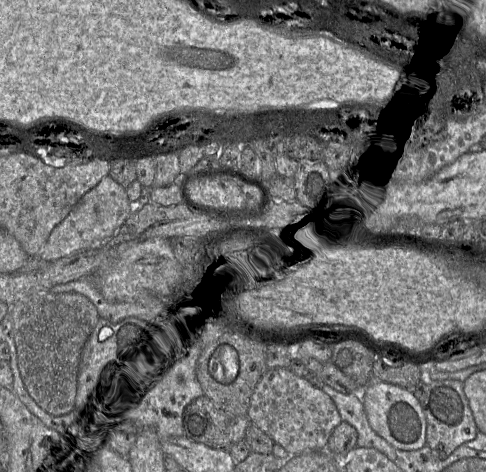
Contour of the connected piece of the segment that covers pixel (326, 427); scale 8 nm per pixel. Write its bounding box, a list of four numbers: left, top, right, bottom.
[247,368,342,455]

